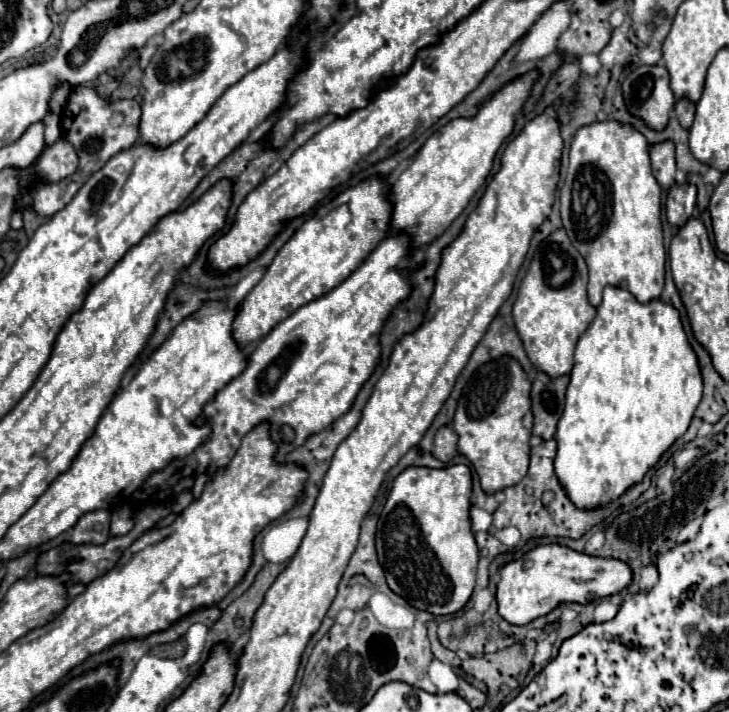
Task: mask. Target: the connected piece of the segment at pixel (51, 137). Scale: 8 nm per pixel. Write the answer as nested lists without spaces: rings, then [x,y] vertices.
[[[47,112],[43,124],[45,124],[45,144],[51,146],[51,142],[55,142],[61,136],[61,118],[53,112]]]

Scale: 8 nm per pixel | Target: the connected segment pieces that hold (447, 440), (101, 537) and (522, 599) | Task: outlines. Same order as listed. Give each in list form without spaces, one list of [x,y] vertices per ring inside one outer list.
[[[441,426],[437,430],[433,454],[441,462],[449,462],[457,454],[457,434],[455,434],[455,430],[451,426]]]
[[[93,510],[77,520],[73,526],[73,544],[103,544],[109,538],[111,514],[109,510]]]
[[[545,544],[533,548],[529,554],[505,564],[497,584],[499,614],[509,624],[529,624],[531,620],[549,614],[561,602],[595,602],[599,598],[617,594],[631,582],[631,568],[615,558],[599,558],[575,552],[567,546]]]

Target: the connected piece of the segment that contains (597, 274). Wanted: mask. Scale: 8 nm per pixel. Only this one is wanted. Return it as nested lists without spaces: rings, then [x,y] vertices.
[[[603,120],[583,126],[569,150],[569,170],[561,188],[561,220],[589,268],[589,302],[599,306],[607,284],[627,288],[639,302],[661,296],[665,246],[661,186],[649,164],[649,142],[631,124]]]

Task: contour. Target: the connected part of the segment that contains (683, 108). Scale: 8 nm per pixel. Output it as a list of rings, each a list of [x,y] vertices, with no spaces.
[[[679,98],[675,102],[675,116],[683,128],[689,128],[693,122],[693,116],[695,116],[695,104],[687,98]]]

